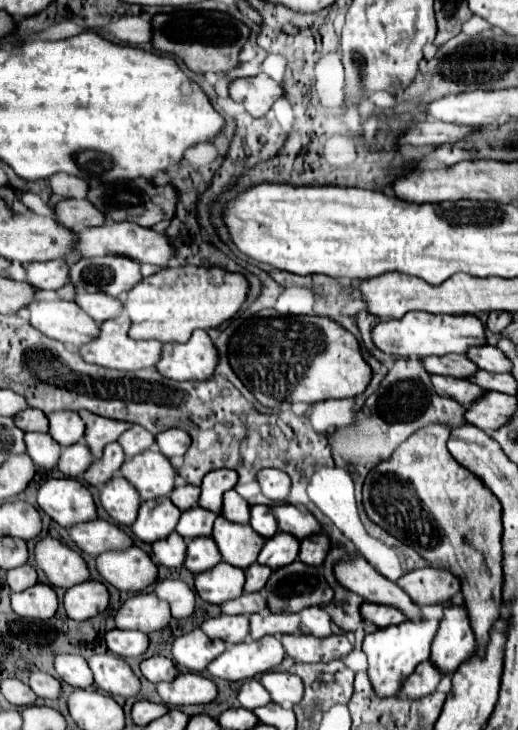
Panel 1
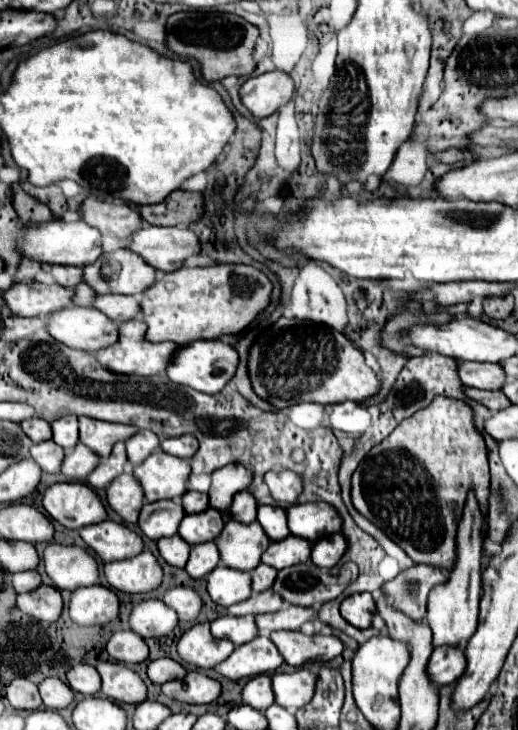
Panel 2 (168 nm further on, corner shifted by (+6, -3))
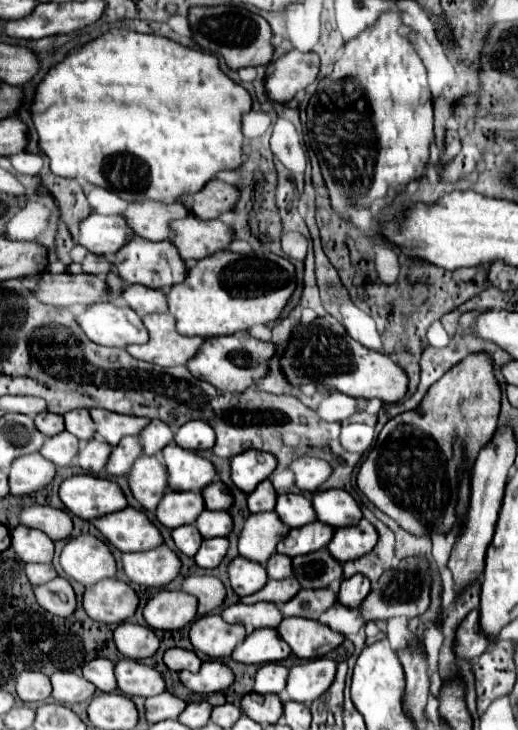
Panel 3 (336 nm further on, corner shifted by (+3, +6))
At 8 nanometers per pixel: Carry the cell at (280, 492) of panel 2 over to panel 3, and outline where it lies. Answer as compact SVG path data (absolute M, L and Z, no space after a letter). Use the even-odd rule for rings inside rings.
M299 458L291 464L291 472L295 474L295 484L301 490L307 492L317 492L319 486L331 476L333 468L329 462L321 460L321 458Z

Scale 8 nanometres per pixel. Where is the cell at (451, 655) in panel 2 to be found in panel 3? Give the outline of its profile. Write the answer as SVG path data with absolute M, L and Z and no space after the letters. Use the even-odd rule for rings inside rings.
M471 610L467 618L461 622L461 626L457 628L455 654L473 660L479 658L489 648L489 644L491 640L479 628L479 610Z

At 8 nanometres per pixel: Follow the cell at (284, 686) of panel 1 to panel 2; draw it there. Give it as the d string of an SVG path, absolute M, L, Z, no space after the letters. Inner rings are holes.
M296 669L292 673L272 675L272 691L276 703L292 713L304 707L312 699L314 685L316 685L316 675L308 669Z

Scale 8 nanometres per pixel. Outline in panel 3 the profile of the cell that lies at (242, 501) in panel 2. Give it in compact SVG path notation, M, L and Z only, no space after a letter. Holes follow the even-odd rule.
M263 480L247 498L249 510L251 512L265 512L265 510L273 510L275 508L275 500L277 500L277 492L273 488L273 484L269 480Z

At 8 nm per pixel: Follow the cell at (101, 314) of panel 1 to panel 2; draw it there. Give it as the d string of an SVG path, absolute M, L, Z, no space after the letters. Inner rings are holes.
M96 295L94 309L102 311L108 319L116 323L140 317L140 303L136 297L130 295Z

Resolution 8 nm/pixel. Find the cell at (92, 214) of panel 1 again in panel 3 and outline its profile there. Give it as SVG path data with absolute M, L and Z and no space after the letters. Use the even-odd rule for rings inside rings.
M141 200L141 202L131 202L129 208L123 212L123 216L137 236L157 242L157 240L167 240L171 236L169 232L171 220L189 216L189 212L183 210L181 202L163 204L157 200Z

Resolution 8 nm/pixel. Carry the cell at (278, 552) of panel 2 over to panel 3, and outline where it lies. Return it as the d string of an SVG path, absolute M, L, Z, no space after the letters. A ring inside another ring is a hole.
M311 522L307 526L301 528L293 528L279 544L277 544L277 552L287 554L287 556L301 556L301 554L309 554L315 550L321 550L329 544L331 536L333 536L333 528L327 524L319 524L319 522Z

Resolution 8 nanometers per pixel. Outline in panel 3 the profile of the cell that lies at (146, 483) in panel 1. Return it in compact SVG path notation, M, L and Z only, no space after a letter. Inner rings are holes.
M173 444L163 450L163 462L169 470L169 488L177 492L203 490L217 476L215 466L207 458Z

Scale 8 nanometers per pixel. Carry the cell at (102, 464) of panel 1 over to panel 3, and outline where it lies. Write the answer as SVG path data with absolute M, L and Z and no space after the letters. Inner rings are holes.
M125 436L115 448L113 454L107 462L107 472L111 476L123 476L127 472L131 472L131 464L135 464L135 460L143 454L143 448L139 444L139 438L135 436Z

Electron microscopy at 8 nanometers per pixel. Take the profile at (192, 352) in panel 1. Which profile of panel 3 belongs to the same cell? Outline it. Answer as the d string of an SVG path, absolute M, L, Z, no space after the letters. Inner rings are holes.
M235 332L229 336L207 338L199 348L199 352L187 362L187 368L195 378L205 380L215 388L225 388L225 392L245 392L249 386L267 376L269 360L273 356L275 346L271 342L257 340L247 332Z

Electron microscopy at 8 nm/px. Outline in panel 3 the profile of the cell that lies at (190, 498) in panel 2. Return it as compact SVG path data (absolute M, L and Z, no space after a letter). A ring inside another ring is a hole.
M221 480L211 482L203 490L203 498L205 498L205 506L209 510L229 510L233 506L233 496L231 496L229 488Z

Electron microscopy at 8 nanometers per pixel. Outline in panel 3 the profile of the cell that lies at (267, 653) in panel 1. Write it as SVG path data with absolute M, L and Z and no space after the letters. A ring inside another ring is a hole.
M259 628L235 648L231 658L243 664L267 664L285 660L289 654L291 648L287 648L287 642L279 636L277 628Z

